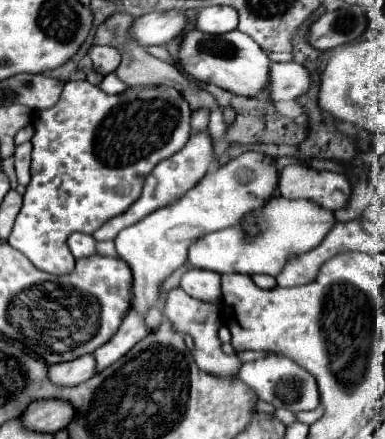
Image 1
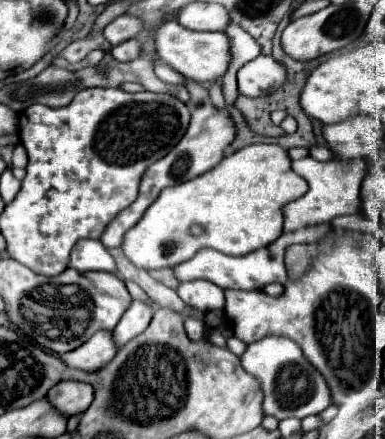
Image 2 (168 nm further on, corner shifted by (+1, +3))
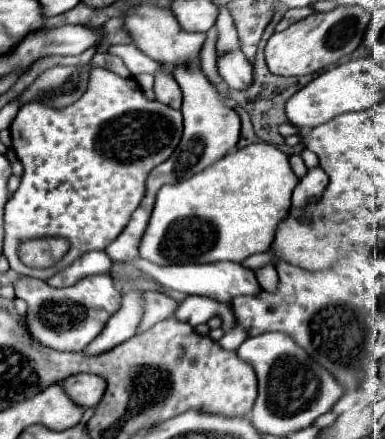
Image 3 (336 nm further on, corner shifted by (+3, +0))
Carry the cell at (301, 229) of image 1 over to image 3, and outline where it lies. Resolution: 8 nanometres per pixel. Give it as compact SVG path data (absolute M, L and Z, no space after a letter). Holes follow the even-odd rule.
M134 259L132 261L144 275L150 275L152 279L156 279L158 283L162 283L164 287L182 291L186 295L206 295L224 303L230 303L234 297L238 295L256 295L260 293L260 285L256 279L256 271L242 267L240 263L228 263L228 261L218 261L218 263L208 263L208 265L196 265L196 263L188 263L188 265L170 265L170 267L160 267L142 259Z

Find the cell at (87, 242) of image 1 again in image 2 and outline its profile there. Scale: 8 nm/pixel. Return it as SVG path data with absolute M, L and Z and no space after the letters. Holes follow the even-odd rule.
M98 240L76 242L70 254L68 268L74 268L81 273L90 272L90 270L104 270L104 272L117 274L114 258Z

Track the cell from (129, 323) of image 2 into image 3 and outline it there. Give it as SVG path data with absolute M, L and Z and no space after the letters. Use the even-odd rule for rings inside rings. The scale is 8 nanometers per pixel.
M146 291L144 293L144 313L142 313L142 321L138 325L138 333L150 329L152 325L156 325L158 321L166 319L166 317L172 317L174 311L176 311L176 301L166 297L164 293L158 293L158 291Z

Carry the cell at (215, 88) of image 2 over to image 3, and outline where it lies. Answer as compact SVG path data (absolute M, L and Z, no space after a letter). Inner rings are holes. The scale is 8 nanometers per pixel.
M212 27L208 31L208 39L204 43L204 49L202 49L202 73L208 77L208 81L212 85L218 85L222 79L220 79L220 73L216 69L216 51L214 51L214 39L216 39L216 27Z

